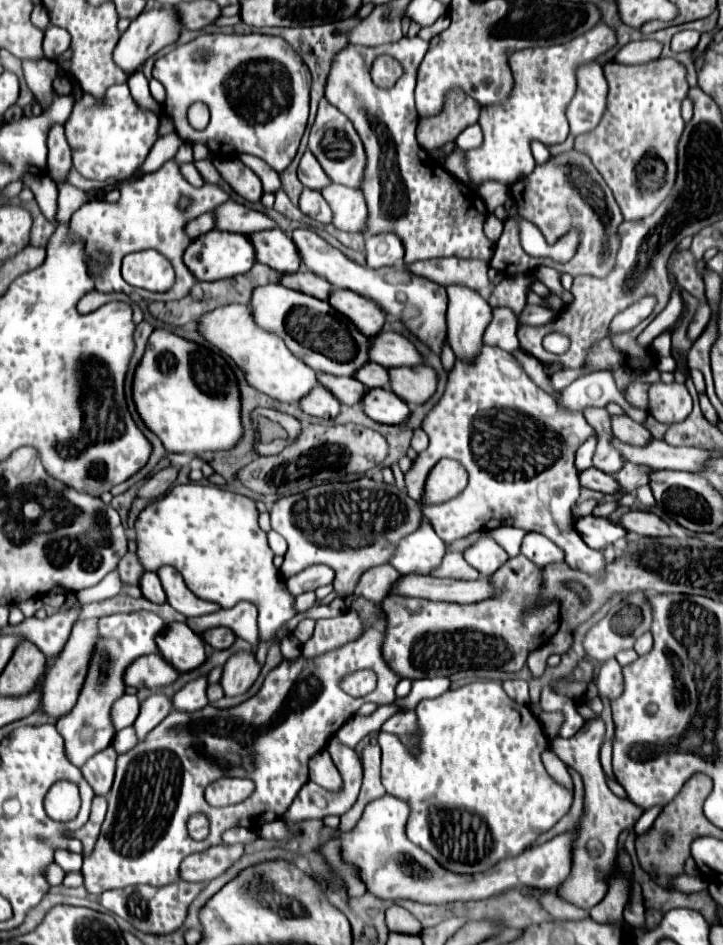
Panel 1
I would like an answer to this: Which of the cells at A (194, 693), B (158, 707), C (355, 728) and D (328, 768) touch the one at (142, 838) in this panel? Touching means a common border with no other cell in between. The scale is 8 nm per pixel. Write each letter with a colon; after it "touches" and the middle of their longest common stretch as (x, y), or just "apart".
A: touches (190, 711)
B: touches (154, 727)
C: touches (344, 723)
D: touches (308, 762)

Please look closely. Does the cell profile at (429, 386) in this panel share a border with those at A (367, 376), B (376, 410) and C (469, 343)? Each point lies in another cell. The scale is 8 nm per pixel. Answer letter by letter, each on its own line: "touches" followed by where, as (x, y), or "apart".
A: touches (388, 378)
B: touches (398, 396)
C: apart

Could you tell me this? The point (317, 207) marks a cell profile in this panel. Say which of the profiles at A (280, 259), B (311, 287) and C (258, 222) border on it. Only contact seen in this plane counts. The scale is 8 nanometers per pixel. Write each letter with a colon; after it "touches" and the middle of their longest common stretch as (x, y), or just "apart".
A: apart
B: apart
C: apart

